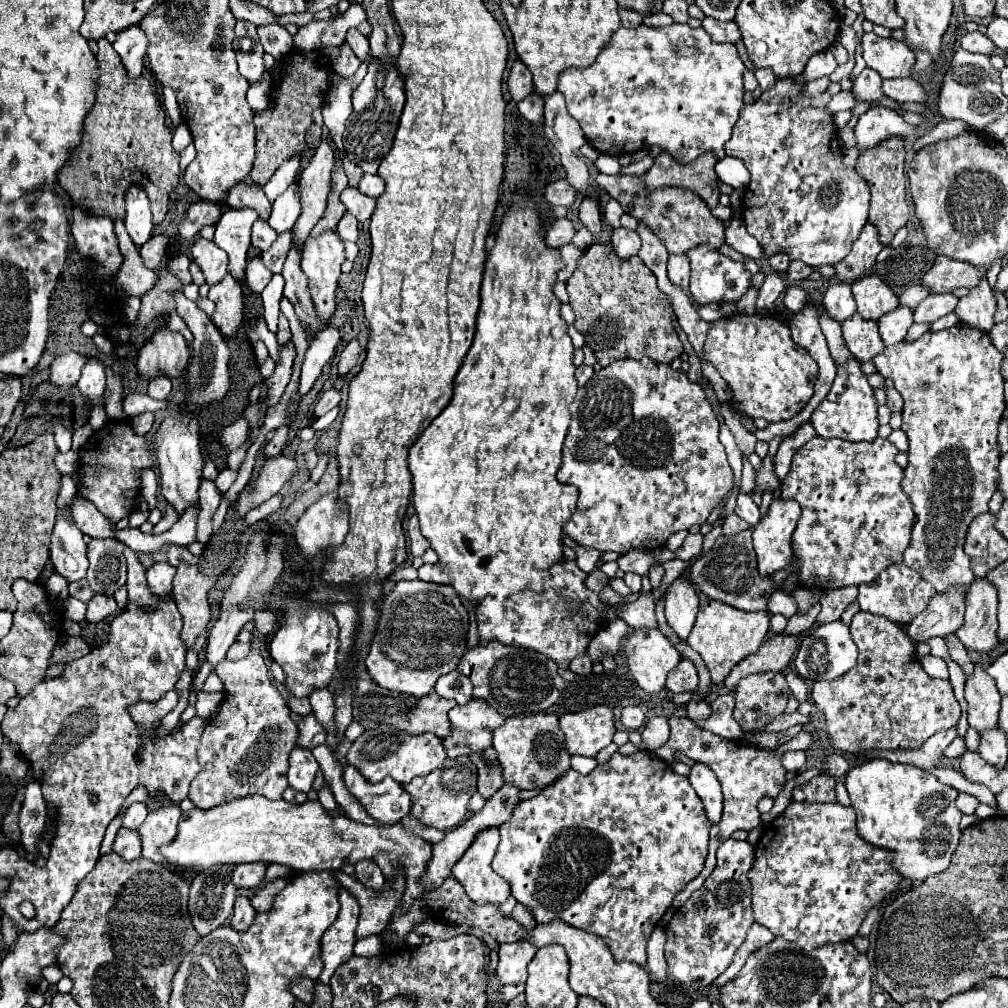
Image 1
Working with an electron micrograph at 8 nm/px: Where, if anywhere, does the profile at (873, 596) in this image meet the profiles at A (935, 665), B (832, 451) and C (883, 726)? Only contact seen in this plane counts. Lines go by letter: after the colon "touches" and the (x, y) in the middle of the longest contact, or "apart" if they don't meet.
A: apart
B: touches (880, 572)
C: touches (883, 616)

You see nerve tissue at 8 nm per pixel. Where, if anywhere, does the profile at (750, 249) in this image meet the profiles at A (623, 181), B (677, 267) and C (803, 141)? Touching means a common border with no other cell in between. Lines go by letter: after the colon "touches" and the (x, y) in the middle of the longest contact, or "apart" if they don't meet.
A: touches (724, 235)
B: apart
C: touches (751, 235)

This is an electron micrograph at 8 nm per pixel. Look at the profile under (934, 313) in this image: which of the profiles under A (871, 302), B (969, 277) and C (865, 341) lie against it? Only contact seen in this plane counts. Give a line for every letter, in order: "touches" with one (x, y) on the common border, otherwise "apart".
A: apart
B: touches (941, 292)
C: apart

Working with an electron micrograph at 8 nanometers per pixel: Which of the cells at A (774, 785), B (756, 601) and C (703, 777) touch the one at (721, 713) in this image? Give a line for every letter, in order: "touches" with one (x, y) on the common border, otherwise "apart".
A: touches (713, 732)
B: apart
C: apart

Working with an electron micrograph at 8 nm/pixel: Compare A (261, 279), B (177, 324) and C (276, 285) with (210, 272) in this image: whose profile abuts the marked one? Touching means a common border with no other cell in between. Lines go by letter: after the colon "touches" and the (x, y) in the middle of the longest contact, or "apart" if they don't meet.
A: apart
B: apart
C: apart

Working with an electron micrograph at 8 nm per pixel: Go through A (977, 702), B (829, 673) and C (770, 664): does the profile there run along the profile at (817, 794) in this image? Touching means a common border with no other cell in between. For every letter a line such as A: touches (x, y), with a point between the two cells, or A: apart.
A: apart
B: apart
C: apart

